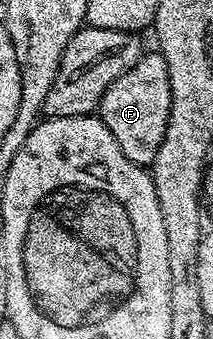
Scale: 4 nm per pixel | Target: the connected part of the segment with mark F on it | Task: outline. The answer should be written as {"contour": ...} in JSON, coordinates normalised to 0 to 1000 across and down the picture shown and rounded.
{"contour":[[[709,150],[662,168],[596,215],[563,221],[563,233],[545,233],[507,268],[488,268],[451,333],[479,348],[488,375],[526,386],[526,410],[563,422],[563,445],[582,445],[620,481],[704,493],[732,469],[732,445],[751,445],[751,422],[789,375],[803,304],[789,198],[756,156]]]}

